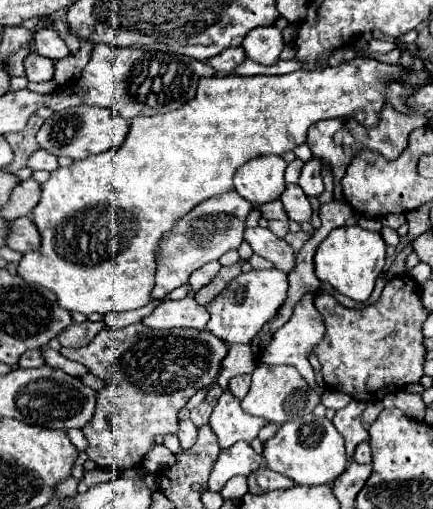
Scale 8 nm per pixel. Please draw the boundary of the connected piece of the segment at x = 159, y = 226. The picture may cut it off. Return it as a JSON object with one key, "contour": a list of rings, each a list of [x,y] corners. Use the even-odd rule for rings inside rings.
{"contour":[[[356,57],[348,63],[340,63],[336,67],[320,67],[320,69],[300,69],[288,75],[254,75],[254,77],[242,77],[242,75],[226,75],[226,77],[204,77],[200,79],[198,85],[198,93],[196,99],[188,101],[184,107],[164,113],[164,115],[156,115],[156,117],[146,117],[146,115],[138,115],[136,119],[130,121],[130,133],[126,137],[126,141],[122,143],[122,147],[116,147],[112,151],[104,151],[100,155],[92,155],[86,157],[82,161],[74,161],[68,167],[58,167],[56,171],[50,173],[50,179],[46,183],[42,183],[42,199],[40,203],[34,207],[32,211],[32,219],[42,235],[42,245],[38,251],[34,253],[26,253],[22,257],[22,261],[18,263],[18,275],[28,281],[28,283],[38,283],[50,291],[54,291],[58,295],[58,303],[68,309],[70,313],[78,311],[84,315],[90,313],[122,313],[122,311],[132,311],[132,309],[140,309],[144,305],[148,305],[152,301],[150,293],[154,287],[154,273],[156,273],[156,261],[154,261],[154,251],[160,243],[160,239],[164,237],[164,233],[168,233],[172,229],[172,225],[176,223],[176,219],[180,219],[182,215],[186,215],[192,207],[196,207],[198,203],[226,193],[230,189],[234,189],[232,185],[232,177],[236,173],[238,167],[242,167],[246,161],[262,157],[262,155],[282,155],[286,151],[292,151],[294,147],[302,145],[306,141],[306,131],[322,121],[322,119],[336,119],[336,118],[354,118],[366,127],[373,127],[380,122],[380,112],[383,108],[384,101],[390,101],[396,109],[404,109],[402,107],[402,93],[398,93],[396,97],[392,95],[394,87],[402,87],[402,75],[408,73],[408,69],[404,69],[402,65],[388,65],[388,63],[380,63],[376,59],[370,57]],[[366,87],[378,87],[382,97],[374,97],[365,92]]]}

